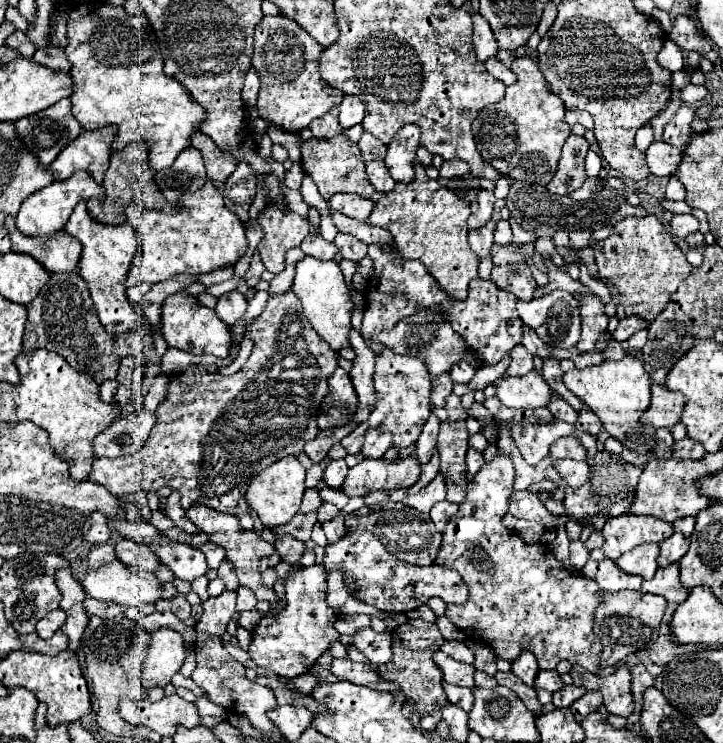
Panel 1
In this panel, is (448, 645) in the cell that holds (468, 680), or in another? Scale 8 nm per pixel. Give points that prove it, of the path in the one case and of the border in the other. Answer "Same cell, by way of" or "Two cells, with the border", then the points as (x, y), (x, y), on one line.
Two cells, with the border (441, 649), (447, 656), (453, 658), (453, 660), (458, 660), (459, 662), (464, 662), (473, 665)

